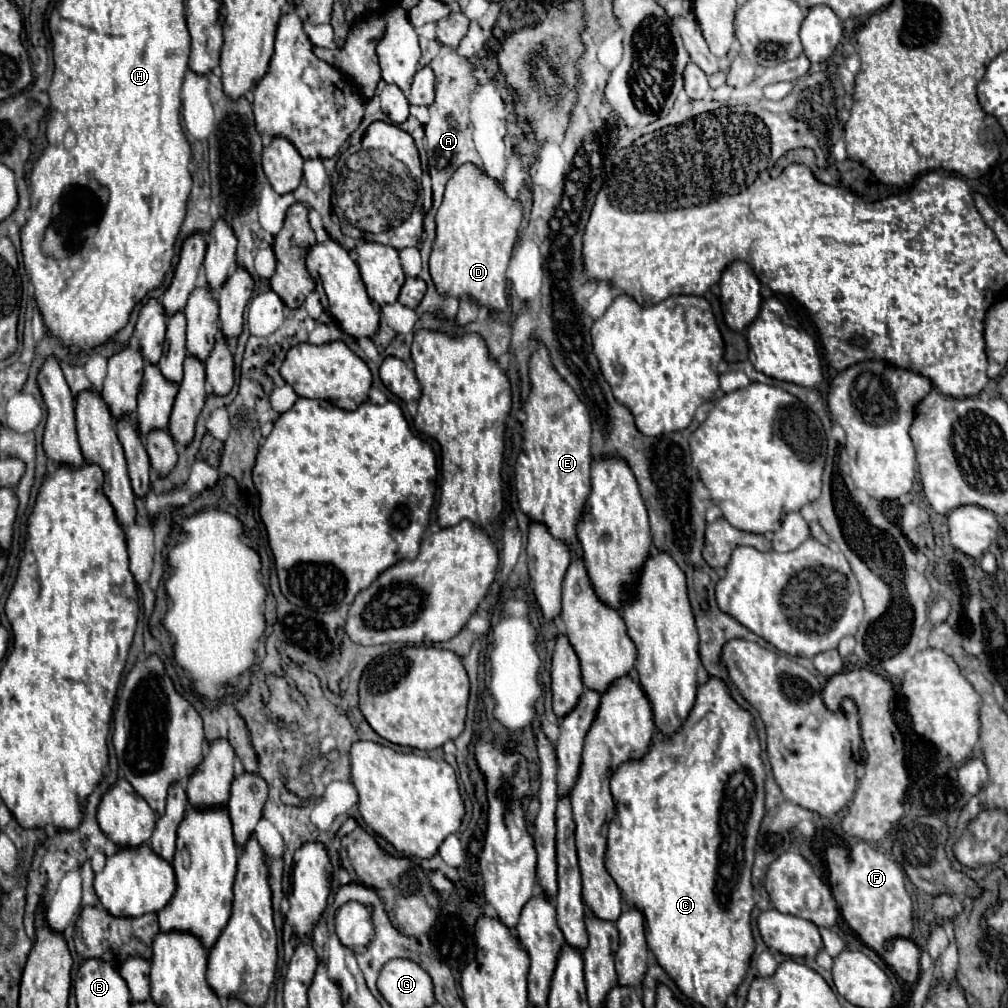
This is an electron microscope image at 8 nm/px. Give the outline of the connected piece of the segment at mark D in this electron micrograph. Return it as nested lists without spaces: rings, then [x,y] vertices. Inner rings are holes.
[[[466,162],[462,164],[446,184],[442,206],[436,214],[436,240],[430,254],[430,274],[440,294],[450,296],[470,296],[478,300],[480,306],[504,310],[506,300],[506,268],[512,256],[512,248],[518,240],[518,228],[522,224],[522,204],[510,198],[494,178],[490,178],[482,168]]]

